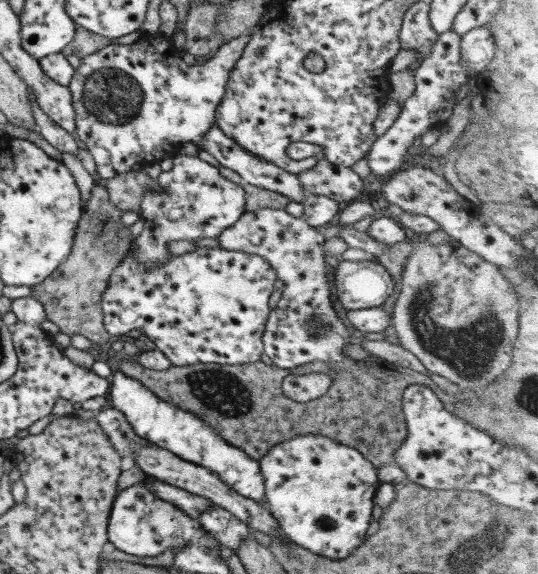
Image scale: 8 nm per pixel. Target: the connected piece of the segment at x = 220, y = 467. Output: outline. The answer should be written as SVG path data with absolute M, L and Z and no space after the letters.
M115 371L110 377L107 398L112 400L112 407L124 414L126 422L132 426L138 436L147 438L156 446L169 450L181 459L203 466L230 486L230 490L258 502L265 500L264 476L259 461L250 458L244 451L226 442L216 430L208 427L198 416L178 409L164 402L154 392L121 371Z

